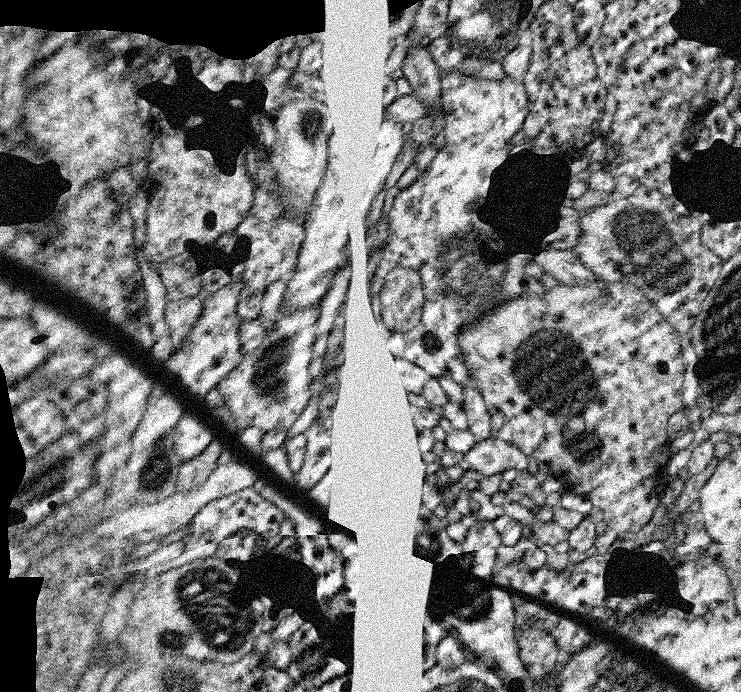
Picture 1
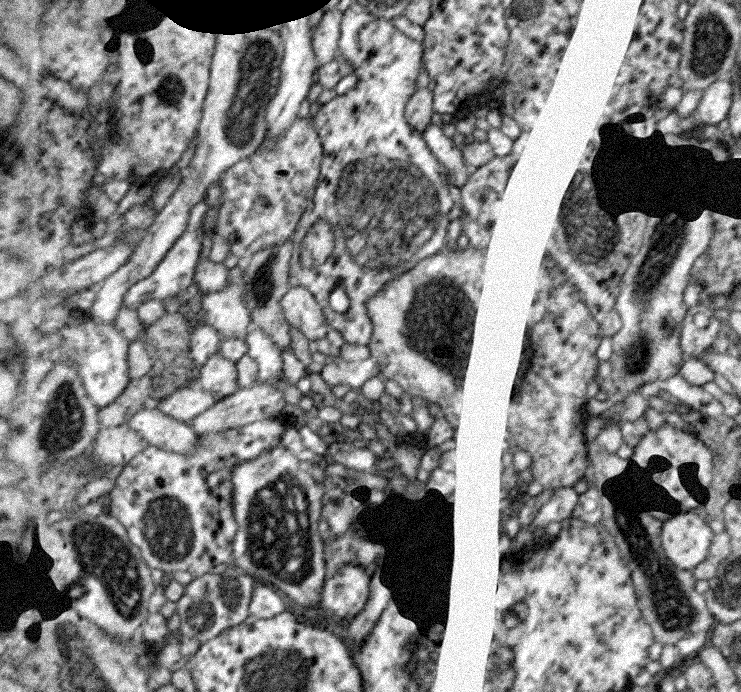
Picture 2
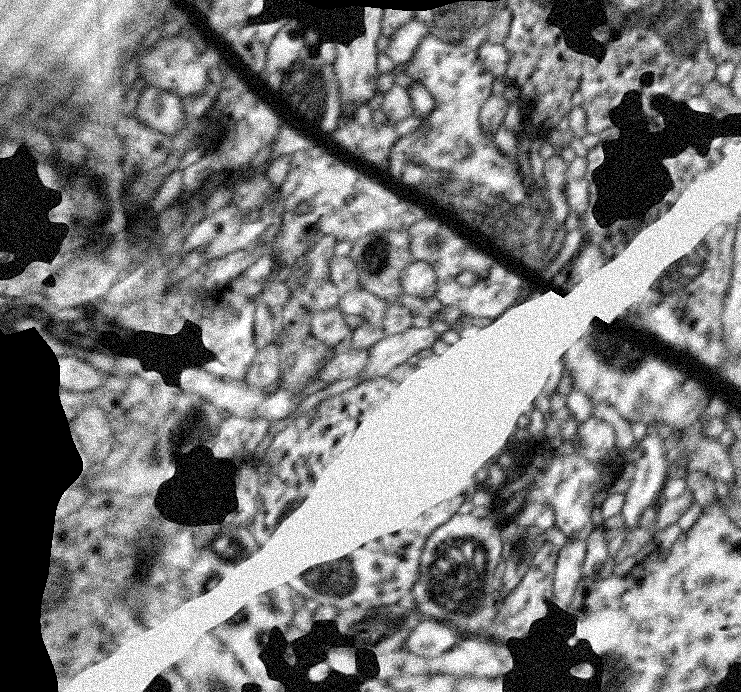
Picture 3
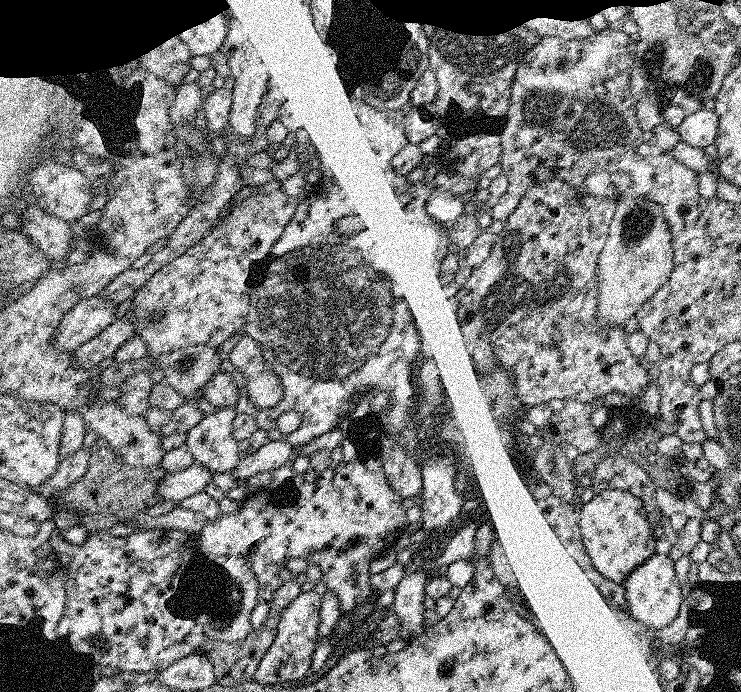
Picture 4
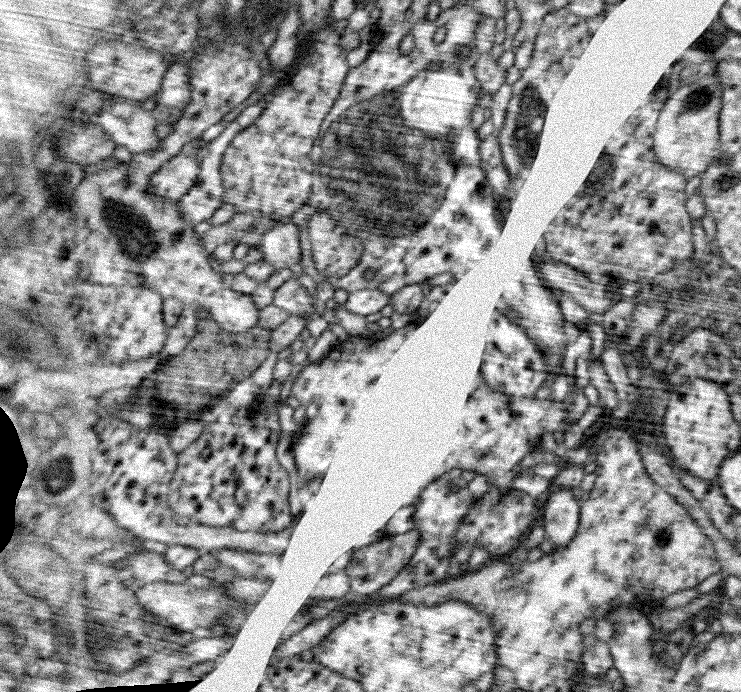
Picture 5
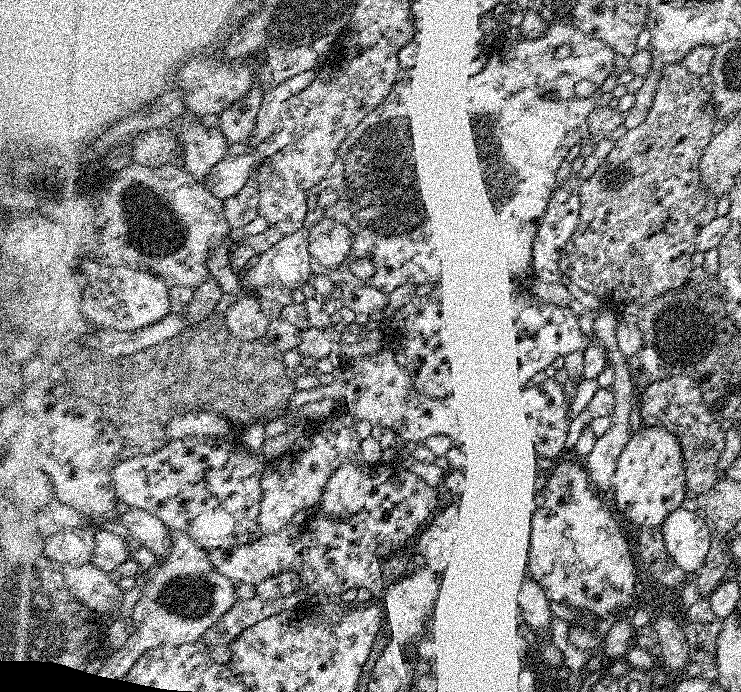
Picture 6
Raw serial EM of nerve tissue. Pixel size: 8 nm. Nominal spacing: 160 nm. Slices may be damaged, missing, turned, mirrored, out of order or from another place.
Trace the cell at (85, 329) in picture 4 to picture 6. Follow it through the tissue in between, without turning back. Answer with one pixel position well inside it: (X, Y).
(227, 180)

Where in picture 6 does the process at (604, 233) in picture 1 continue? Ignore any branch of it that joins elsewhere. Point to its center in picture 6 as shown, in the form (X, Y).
(641, 216)

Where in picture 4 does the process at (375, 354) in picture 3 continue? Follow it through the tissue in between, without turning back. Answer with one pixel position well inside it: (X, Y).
(270, 458)

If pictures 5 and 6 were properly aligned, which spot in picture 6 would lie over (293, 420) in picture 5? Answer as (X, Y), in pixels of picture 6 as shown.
(286, 450)

